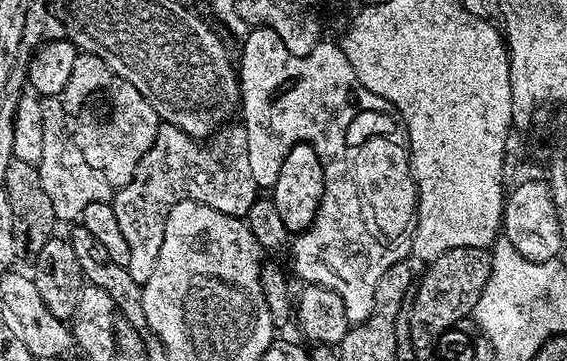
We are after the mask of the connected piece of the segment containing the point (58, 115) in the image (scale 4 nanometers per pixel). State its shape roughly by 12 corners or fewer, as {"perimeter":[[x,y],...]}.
{"perimeter":[[57,100],[42,102],[36,166],[59,222],[112,187],[76,147]]}

